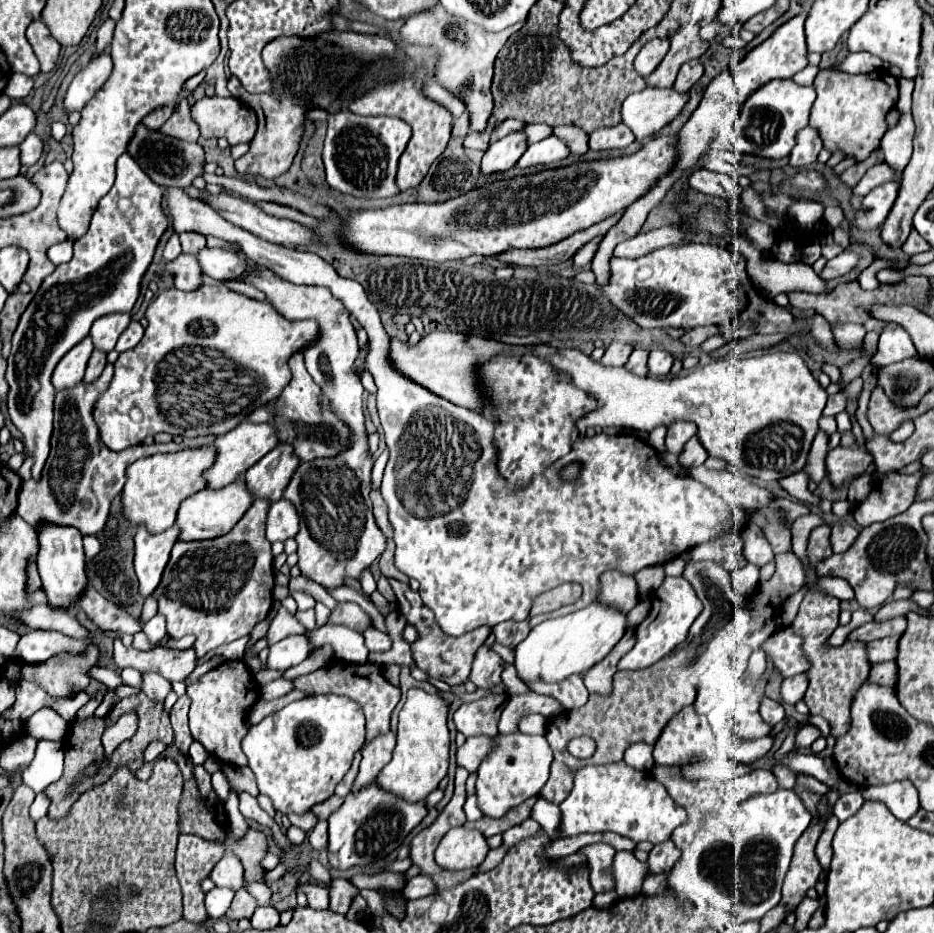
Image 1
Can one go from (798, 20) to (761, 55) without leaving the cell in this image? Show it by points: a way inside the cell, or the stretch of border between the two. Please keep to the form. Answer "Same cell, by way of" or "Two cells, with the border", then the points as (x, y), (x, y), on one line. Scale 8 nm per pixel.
Same cell, by way of (779, 38)

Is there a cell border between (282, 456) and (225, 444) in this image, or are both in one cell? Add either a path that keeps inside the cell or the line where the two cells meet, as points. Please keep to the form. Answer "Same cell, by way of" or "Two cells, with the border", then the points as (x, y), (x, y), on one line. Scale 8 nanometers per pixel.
Two cells, with the border (243, 476), (251, 465), (257, 463), (261, 457), (264, 457), (269, 451), (272, 451), (280, 444)

